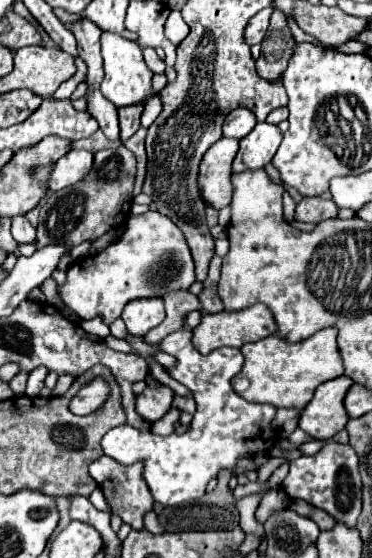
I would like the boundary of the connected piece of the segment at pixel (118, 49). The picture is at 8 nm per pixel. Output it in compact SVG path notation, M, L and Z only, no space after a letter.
M103 32L101 34L101 54L105 62L103 64L105 78L101 82L101 92L107 100L111 100L119 108L119 106L129 106L133 102L147 102L153 96L153 88L151 88L153 72L147 68L139 44L135 44L133 40L121 38L117 34Z

